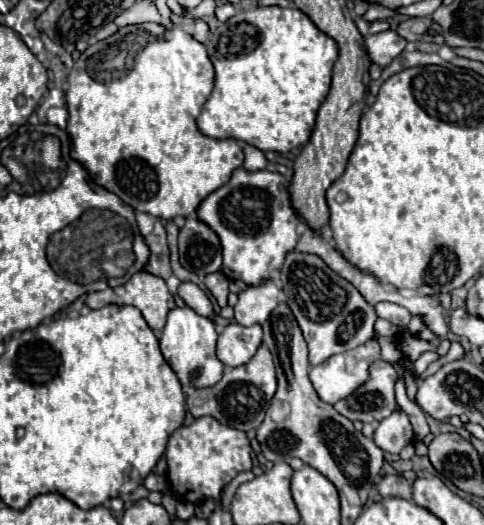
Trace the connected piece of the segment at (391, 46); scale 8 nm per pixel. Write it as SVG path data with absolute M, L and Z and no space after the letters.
M385 30L385 32L379 32L379 34L367 34L365 36L365 44L367 44L371 60L377 66L385 68L395 56L401 54L401 50L405 48L407 40L403 40L393 30Z

